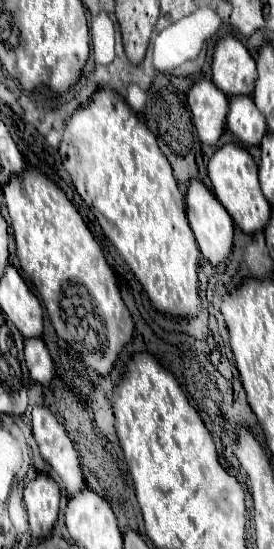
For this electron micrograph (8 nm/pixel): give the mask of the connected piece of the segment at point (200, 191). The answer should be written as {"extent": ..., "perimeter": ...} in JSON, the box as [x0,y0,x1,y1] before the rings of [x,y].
{"extent":[186,181,234,265],"perimeter":[[[190,181],[188,189],[186,189],[186,213],[188,213],[188,221],[194,231],[194,237],[196,237],[196,243],[198,243],[198,249],[200,249],[204,261],[208,261],[210,265],[218,265],[218,263],[226,261],[232,251],[234,223],[232,223],[230,215],[224,211],[222,203],[210,193],[210,189],[202,181]]]}

